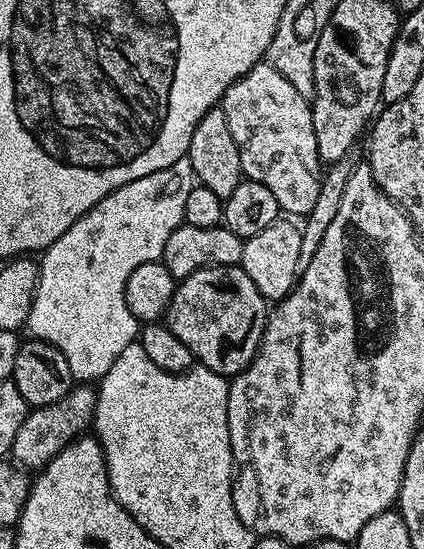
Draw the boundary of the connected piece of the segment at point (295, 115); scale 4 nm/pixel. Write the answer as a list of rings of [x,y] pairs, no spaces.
[[[261,62],[225,90],[222,107],[230,133],[238,146],[243,175],[254,182],[262,182],[262,186],[278,198],[281,213],[292,218],[307,218],[310,210],[314,210],[314,202],[318,202],[322,179],[322,161],[318,154],[318,138],[314,138],[314,118],[309,97],[298,94],[298,90],[294,90],[294,86],[290,86],[290,82],[286,82],[286,78],[282,78],[272,64]]]

